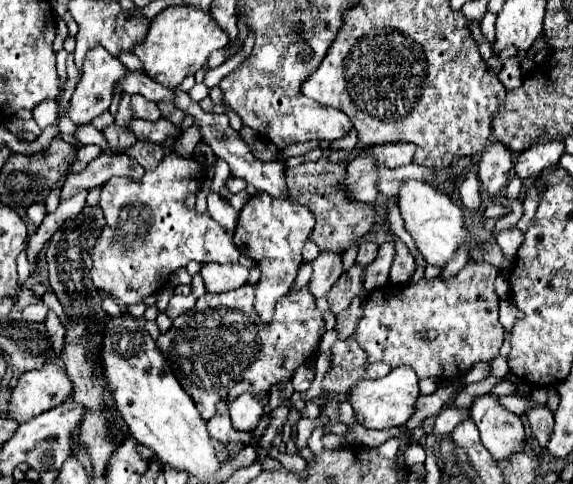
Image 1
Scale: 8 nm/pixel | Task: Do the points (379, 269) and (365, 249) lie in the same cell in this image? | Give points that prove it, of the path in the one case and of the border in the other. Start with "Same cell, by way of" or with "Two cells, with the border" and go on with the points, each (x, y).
Two cells, with the border (364, 267), (368, 266), (368, 264), (371, 264), (376, 259), (376, 256), (379, 252), (379, 247)

